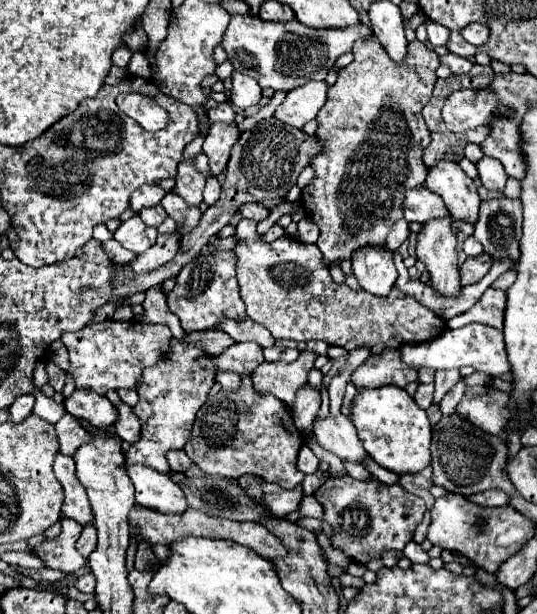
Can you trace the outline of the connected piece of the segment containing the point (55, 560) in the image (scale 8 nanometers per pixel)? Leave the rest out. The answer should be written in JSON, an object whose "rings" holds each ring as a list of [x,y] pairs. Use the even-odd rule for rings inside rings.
{"rings":[[[61,517],[61,533],[55,539],[47,539],[41,545],[31,547],[31,553],[37,555],[45,567],[49,569],[57,569],[63,573],[71,573],[83,565],[87,565],[87,559],[83,559],[77,549],[75,543],[81,535],[83,527],[67,517]]]}

